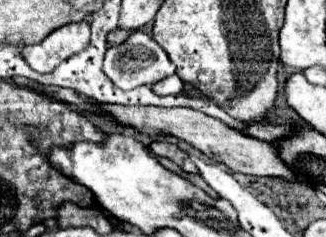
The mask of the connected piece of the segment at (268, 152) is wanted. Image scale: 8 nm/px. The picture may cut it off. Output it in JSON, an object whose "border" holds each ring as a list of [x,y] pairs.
{"border":[[[100,105],[112,119],[116,119],[122,125],[130,125],[138,131],[144,131],[146,135],[156,133],[168,133],[174,135],[192,147],[200,149],[210,159],[224,163],[232,171],[248,173],[248,175],[264,175],[264,177],[280,177],[286,181],[294,181],[296,175],[290,171],[290,167],[278,157],[278,147],[260,139],[254,139],[238,129],[228,127],[226,123],[202,115],[194,109],[162,109],[162,107],[124,107],[124,105]]]}

